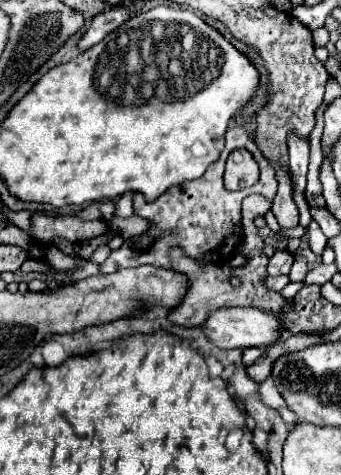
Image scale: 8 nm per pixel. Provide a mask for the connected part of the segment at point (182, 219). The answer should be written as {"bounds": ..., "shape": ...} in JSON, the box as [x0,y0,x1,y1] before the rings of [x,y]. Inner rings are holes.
{"bounds":[100,125,278,275],"shape":[[[236,125],[236,127],[230,127],[230,129],[226,131],[226,147],[224,147],[224,151],[222,151],[222,155],[220,155],[220,159],[218,159],[218,161],[214,161],[214,163],[212,163],[212,165],[208,167],[208,171],[206,171],[206,173],[204,173],[204,175],[202,175],[200,179],[192,179],[192,181],[184,181],[184,183],[180,183],[180,185],[174,185],[174,187],[170,187],[170,189],[166,189],[166,193],[162,193],[162,195],[160,195],[160,197],[156,199],[156,201],[150,201],[150,203],[148,203],[148,201],[146,201],[144,197],[140,197],[140,193],[134,193],[134,213],[136,213],[136,215],[140,215],[140,217],[144,217],[144,219],[148,219],[148,221],[152,223],[152,227],[150,227],[150,229],[148,229],[148,231],[146,231],[146,233],[144,233],[142,237],[134,237],[134,239],[132,239],[132,241],[134,241],[134,247],[136,247],[136,249],[130,249],[130,241],[126,241],[126,243],[124,243],[124,245],[122,245],[120,249],[116,249],[116,251],[112,251],[112,255],[108,257],[108,261],[104,261],[104,263],[100,265],[100,269],[102,269],[100,273],[104,273],[104,275],[106,275],[106,273],[114,273],[114,271],[118,271],[118,269],[122,269],[122,267],[138,267],[138,265],[146,265],[146,263],[150,263],[150,265],[156,265],[156,267],[164,267],[164,269],[170,269],[170,259],[168,259],[168,249],[170,249],[172,245],[180,245],[180,247],[184,249],[184,253],[186,253],[188,257],[192,257],[192,259],[196,259],[196,261],[200,261],[200,263],[224,263],[224,261],[226,261],[226,259],[228,259],[228,257],[230,257],[230,255],[232,255],[232,253],[236,251],[236,247],[238,247],[238,243],[240,243],[240,239],[242,239],[242,223],[240,223],[240,221],[242,221],[242,215],[240,215],[240,205],[242,205],[242,199],[244,199],[244,197],[248,197],[248,195],[252,195],[252,193],[258,193],[258,195],[262,195],[262,197],[274,197],[274,195],[276,195],[276,187],[278,187],[278,183],[276,183],[276,177],[274,177],[274,169],[272,169],[272,167],[270,167],[270,163],[268,163],[268,161],[264,159],[264,155],[262,155],[262,153],[260,153],[260,149],[256,147],[256,143],[254,143],[254,139],[250,139],[250,137],[248,137],[248,133],[246,133],[246,131],[242,129],[242,127],[238,127],[238,125]],[[238,147],[244,147],[244,149],[248,149],[248,151],[252,153],[252,157],[256,159],[256,163],[260,165],[260,181],[258,181],[258,183],[256,183],[254,187],[250,187],[250,189],[242,189],[242,191],[228,191],[228,189],[224,187],[224,183],[222,183],[222,173],[224,173],[224,163],[226,163],[226,157],[228,157],[228,153],[230,153],[230,151],[234,151],[234,149],[238,149]]]}

